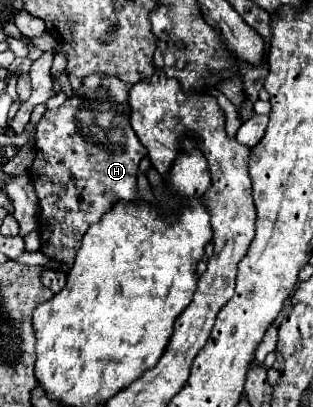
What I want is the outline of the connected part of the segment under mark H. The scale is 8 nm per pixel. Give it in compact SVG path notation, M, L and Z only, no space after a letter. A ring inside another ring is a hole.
M91 75L83 81L85 97L73 97L61 107L45 111L37 125L35 141L35 161L31 165L31 181L35 183L35 193L39 197L39 233L41 233L41 251L55 261L63 261L63 271L69 271L75 259L75 253L81 245L81 237L87 227L101 219L105 211L119 199L137 201L137 169L139 161L145 157L147 149L139 143L135 131L129 125L129 103L127 91L129 85L121 83L115 77Z

